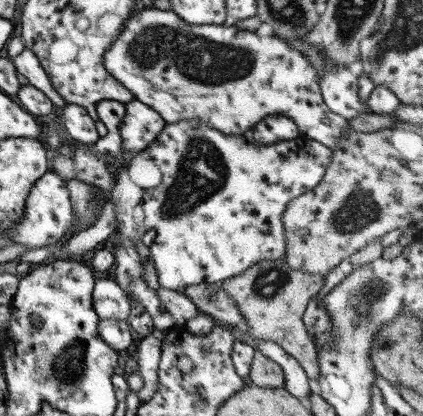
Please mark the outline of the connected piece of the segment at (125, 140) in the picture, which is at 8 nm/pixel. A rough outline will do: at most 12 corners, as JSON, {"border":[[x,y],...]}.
{"border":[[137,100],[118,126],[125,154],[148,148],[165,125]]}

